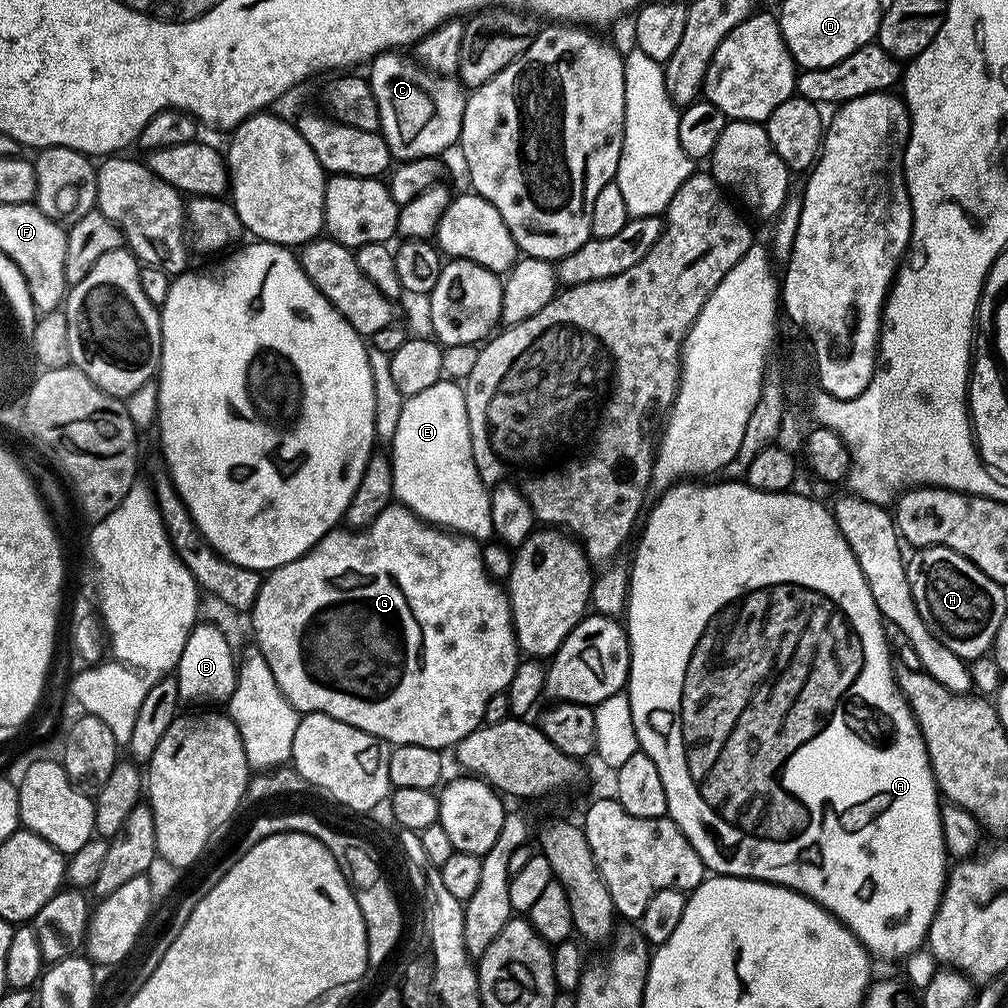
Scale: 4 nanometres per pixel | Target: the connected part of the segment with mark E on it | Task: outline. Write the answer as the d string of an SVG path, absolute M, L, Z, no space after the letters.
M441 378L434 382L434 386L422 390L422 394L409 396L403 403L396 416L396 429L392 432L392 452L390 451L395 499L421 520L427 520L435 527L471 536L477 542L487 541L492 536L490 495L474 466L463 387L455 380Z

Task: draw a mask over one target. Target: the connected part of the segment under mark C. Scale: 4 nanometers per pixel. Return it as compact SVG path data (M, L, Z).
M396 50L380 53L371 61L372 73L367 73L366 79L372 85L374 102L378 102L379 133L388 143L397 161L417 160L427 156L439 157L448 147L455 145L460 138L462 118L464 117L465 89L459 79L451 76L438 76L426 68L420 67L415 60L407 55L399 56Z

